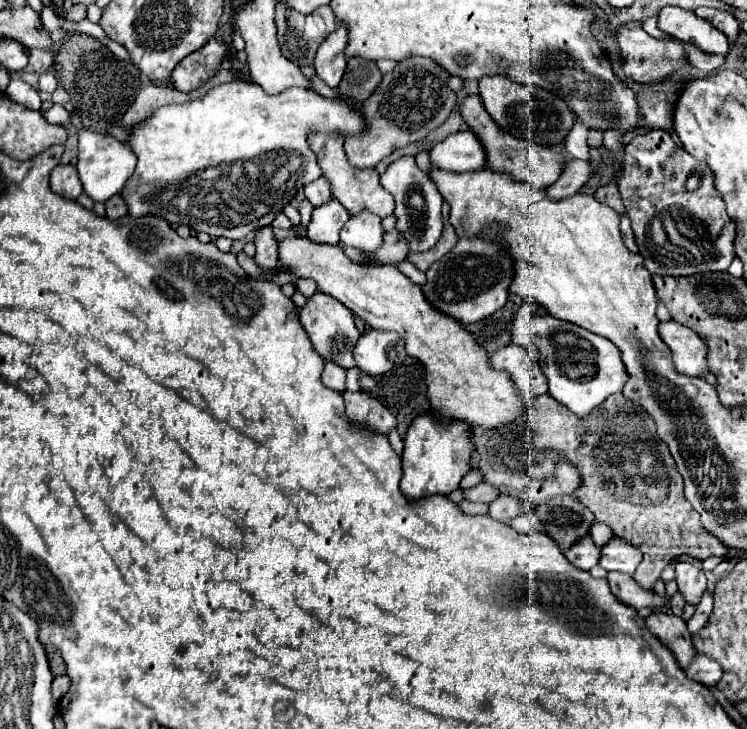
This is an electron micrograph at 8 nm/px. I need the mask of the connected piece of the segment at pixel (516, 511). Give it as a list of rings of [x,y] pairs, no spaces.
[[[500,495],[494,503],[490,503],[490,511],[488,511],[488,515],[490,515],[492,519],[498,519],[498,521],[506,523],[506,521],[510,521],[512,517],[520,515],[522,509],[524,509],[524,505],[522,505],[522,501],[518,501],[516,497]]]

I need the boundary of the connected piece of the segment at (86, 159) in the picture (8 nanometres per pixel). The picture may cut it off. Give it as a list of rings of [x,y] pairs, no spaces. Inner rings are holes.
[[[80,129],[78,131],[78,173],[84,191],[94,199],[94,201],[108,201],[112,195],[120,193],[124,187],[124,181],[134,173],[136,167],[136,155],[134,151],[126,145],[120,143],[112,135],[96,133],[90,129]]]

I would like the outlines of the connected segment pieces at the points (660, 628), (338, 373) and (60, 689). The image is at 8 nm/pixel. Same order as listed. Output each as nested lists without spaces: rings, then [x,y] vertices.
[[[658,611],[658,613],[650,615],[650,617],[646,617],[646,627],[666,647],[672,649],[672,653],[676,655],[680,667],[686,669],[686,665],[690,665],[690,661],[694,661],[694,657],[698,655],[696,649],[694,649],[692,635],[686,629],[686,621],[682,617]]]
[[[326,361],[324,373],[322,373],[322,383],[334,391],[344,393],[346,391],[346,369],[334,365],[332,361]]]
[[[66,675],[56,677],[56,679],[54,679],[54,685],[52,685],[52,697],[58,701],[58,699],[68,691],[68,687],[70,687],[70,681],[68,681]]]

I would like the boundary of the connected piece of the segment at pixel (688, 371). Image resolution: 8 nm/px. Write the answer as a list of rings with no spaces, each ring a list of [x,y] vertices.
[[[668,321],[660,323],[660,337],[672,349],[674,365],[680,375],[704,377],[704,371],[708,369],[710,349],[698,333],[694,333],[686,325]]]

